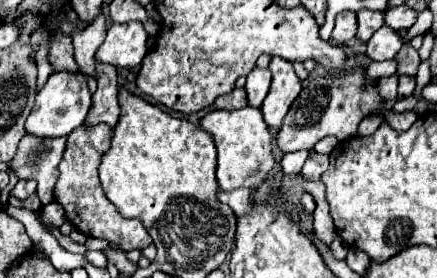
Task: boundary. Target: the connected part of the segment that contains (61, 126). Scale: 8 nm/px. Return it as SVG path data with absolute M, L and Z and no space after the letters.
M52 72L44 88L36 96L34 110L26 118L26 132L34 136L68 136L74 128L82 126L90 110L90 90L88 78L82 72Z

